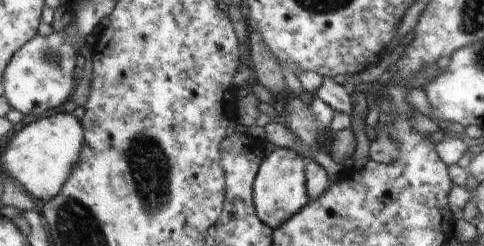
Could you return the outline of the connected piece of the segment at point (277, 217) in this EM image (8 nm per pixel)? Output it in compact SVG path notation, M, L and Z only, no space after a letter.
M290 148L276 149L264 159L260 166L259 175L254 181L255 210L259 218L268 227L278 229L292 215L296 215L308 205L310 196L307 194L306 160L302 159L296 150Z

